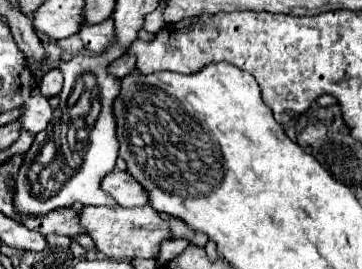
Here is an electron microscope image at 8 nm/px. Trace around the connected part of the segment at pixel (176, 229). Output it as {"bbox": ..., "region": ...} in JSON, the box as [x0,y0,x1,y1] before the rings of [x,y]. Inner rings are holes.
{"bbox":[161,213,195,241],"region":[[[161,213],[161,217],[169,223],[169,229],[171,229],[171,235],[173,237],[181,237],[181,239],[189,239],[191,241],[191,237],[195,235],[193,231],[189,231],[187,227],[185,227],[185,223],[181,223],[179,219],[173,219],[173,217],[169,217],[169,215],[165,215],[165,213]]]}

